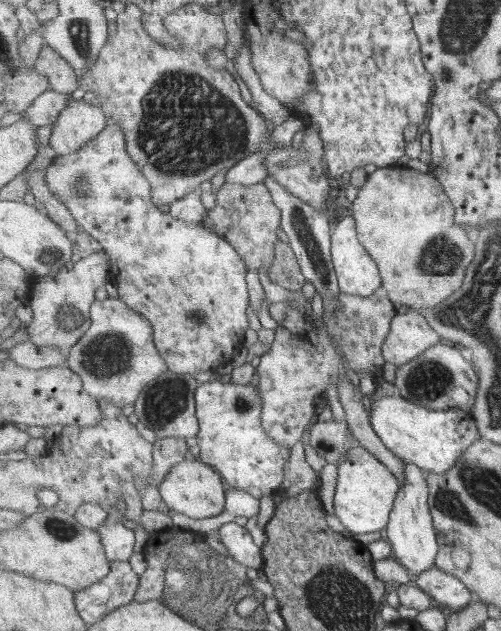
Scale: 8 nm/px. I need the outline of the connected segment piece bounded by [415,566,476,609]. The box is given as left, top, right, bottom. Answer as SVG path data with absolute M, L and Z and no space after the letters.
M437 566L418 575L415 584L428 593L440 607L463 609L476 600L475 595L458 576L449 574Z

